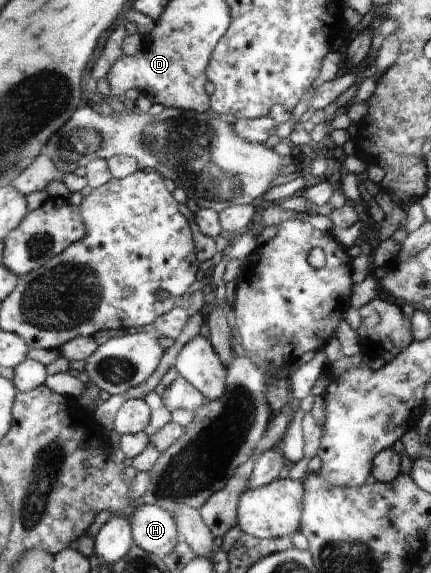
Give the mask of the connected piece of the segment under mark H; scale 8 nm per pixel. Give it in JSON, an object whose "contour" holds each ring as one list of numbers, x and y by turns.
{"contour":[[144,503,128,514,134,544,157,557,166,557,181,543,177,521,168,511]]}

